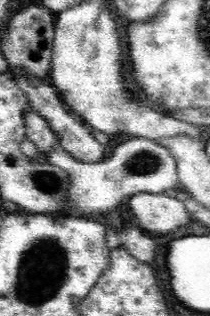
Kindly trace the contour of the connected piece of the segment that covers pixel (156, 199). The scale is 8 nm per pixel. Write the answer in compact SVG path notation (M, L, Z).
M141 192L129 198L129 206L139 224L149 232L169 234L193 222L193 214L183 201L163 193Z

